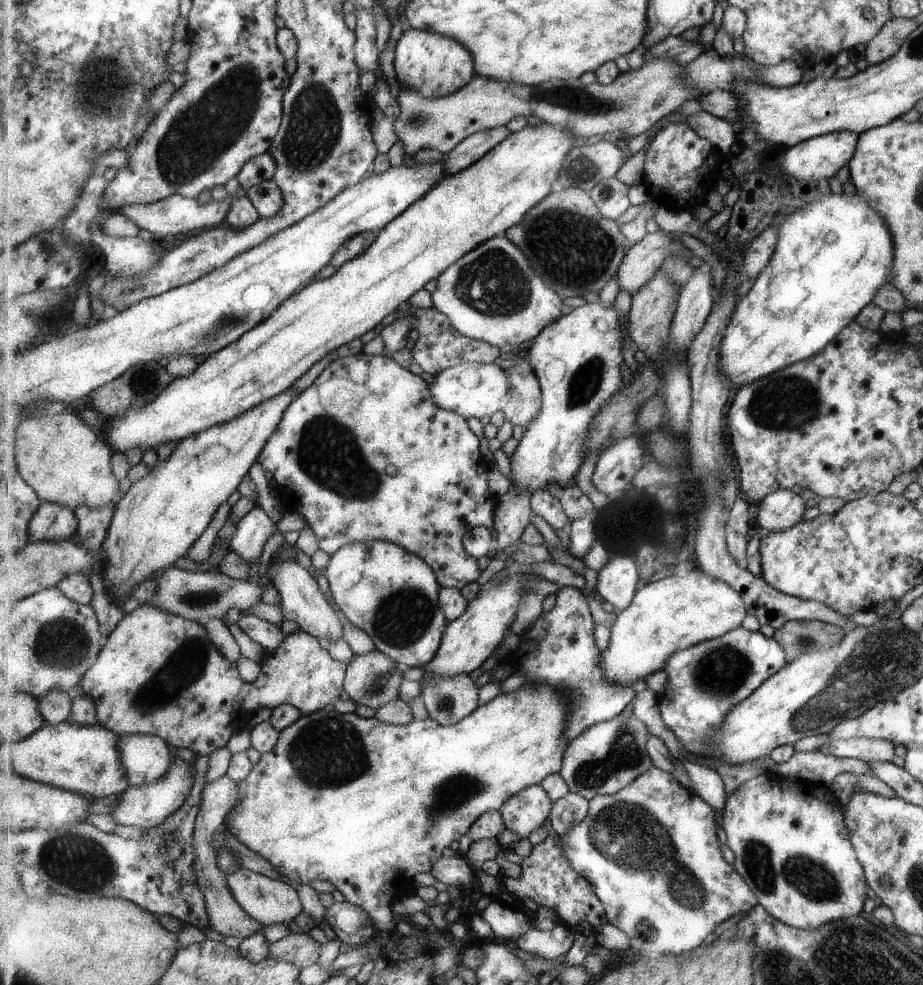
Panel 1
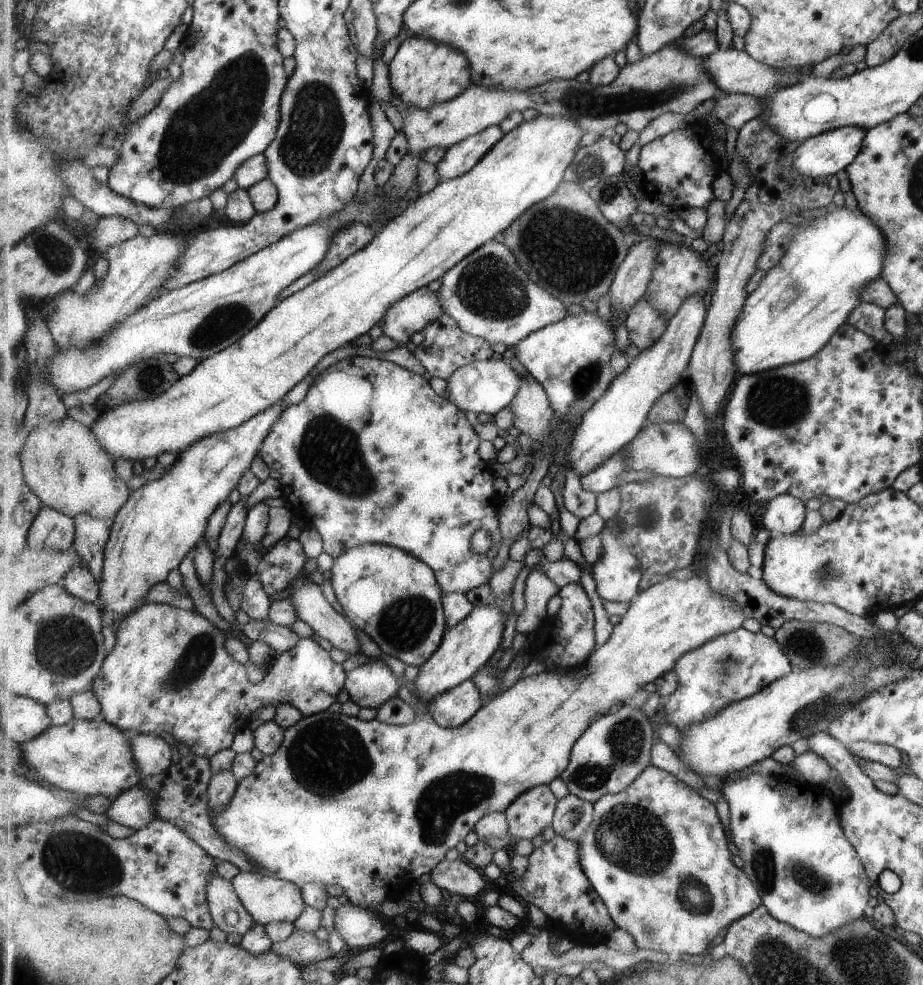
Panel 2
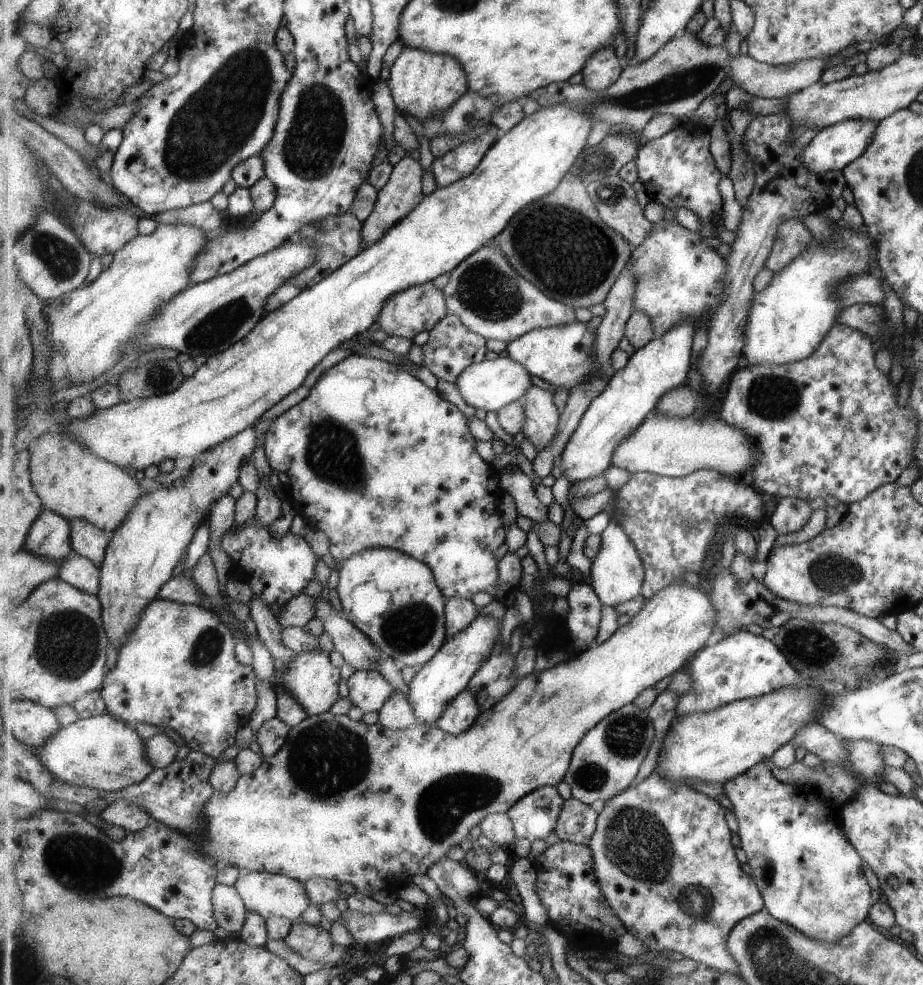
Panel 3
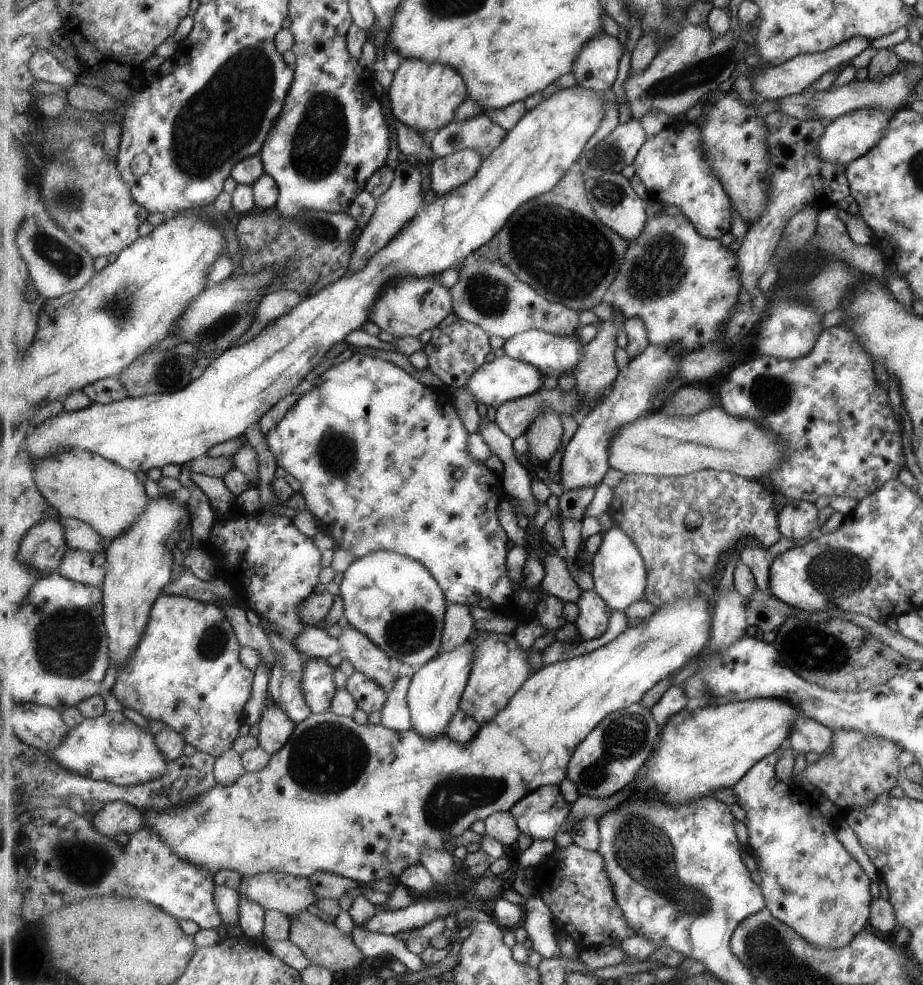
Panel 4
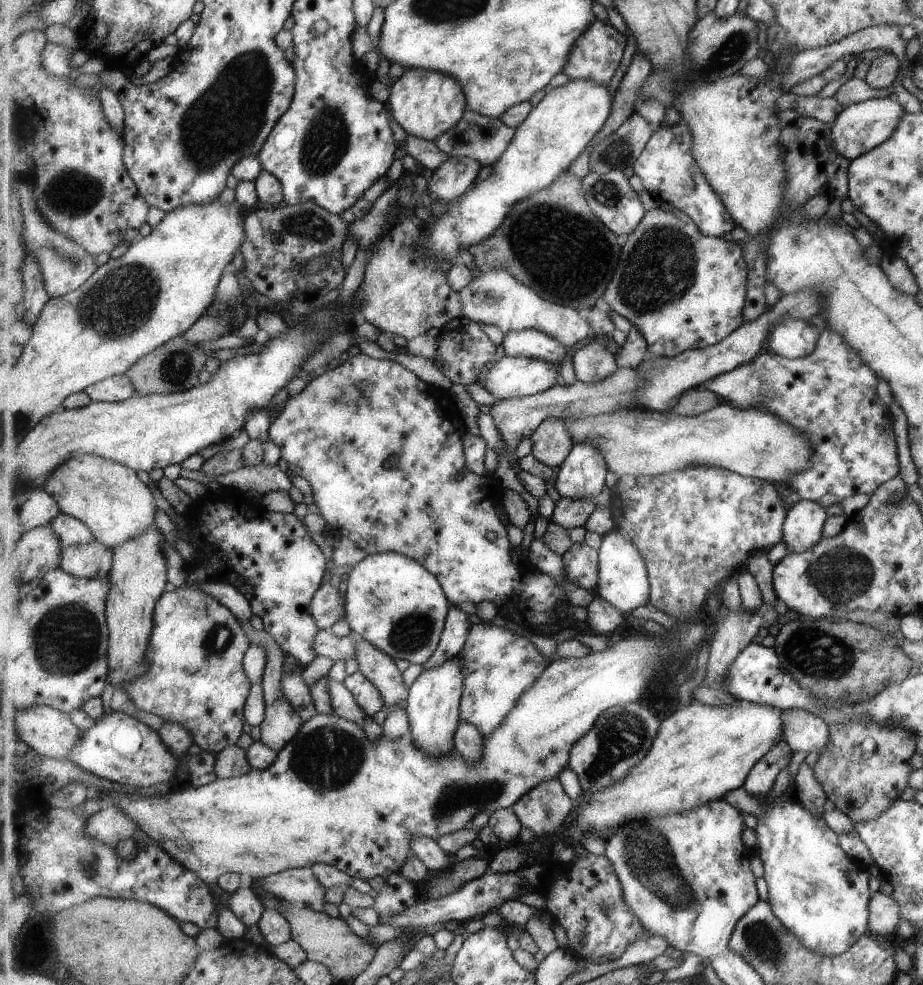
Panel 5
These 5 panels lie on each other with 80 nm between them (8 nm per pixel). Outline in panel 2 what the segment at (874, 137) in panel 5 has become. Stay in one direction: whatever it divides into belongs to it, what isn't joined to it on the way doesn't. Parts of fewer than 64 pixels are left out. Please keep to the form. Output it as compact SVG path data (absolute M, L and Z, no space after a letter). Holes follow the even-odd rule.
M851 125L812 136L796 150L795 168L812 179L833 175L858 155L865 136L865 129Z

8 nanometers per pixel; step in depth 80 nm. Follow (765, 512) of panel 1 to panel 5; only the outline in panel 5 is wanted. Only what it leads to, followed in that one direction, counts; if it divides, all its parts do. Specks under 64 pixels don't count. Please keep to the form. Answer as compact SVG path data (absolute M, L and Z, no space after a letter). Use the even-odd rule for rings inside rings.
M802 499L791 507L784 525L784 540L791 553L809 551L821 540L825 512L817 501Z

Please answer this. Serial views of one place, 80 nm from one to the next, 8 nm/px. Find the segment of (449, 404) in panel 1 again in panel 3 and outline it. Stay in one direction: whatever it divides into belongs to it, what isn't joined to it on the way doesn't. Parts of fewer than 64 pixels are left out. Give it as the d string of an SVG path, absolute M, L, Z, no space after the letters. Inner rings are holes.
M490 356L483 362L468 366L461 373L456 386L470 406L497 413L504 406L523 399L534 385L533 374L524 364L513 360L511 356Z

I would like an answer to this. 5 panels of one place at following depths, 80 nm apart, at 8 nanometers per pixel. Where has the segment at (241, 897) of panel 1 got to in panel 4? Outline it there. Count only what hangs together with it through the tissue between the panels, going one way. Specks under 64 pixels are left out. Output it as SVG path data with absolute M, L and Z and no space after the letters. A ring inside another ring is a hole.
M285 873L244 875L238 890L249 900L261 904L266 911L275 910L287 916L301 914L319 901L309 877L301 878Z

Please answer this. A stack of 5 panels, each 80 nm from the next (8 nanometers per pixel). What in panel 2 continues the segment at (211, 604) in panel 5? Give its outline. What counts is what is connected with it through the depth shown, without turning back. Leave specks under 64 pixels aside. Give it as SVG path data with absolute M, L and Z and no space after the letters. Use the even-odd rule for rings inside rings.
M143 602L137 610L133 611L127 618L124 618L118 626L116 632L117 641L110 655L107 656L104 662L104 667L91 689L95 691L97 698L100 700L102 706L102 718L107 719L111 724L119 727L123 732L127 734L145 733L149 734L171 734L175 740L182 743L191 749L191 752L213 758L217 752L221 752L223 748L230 748L234 743L235 737L238 735L238 731L245 729L247 725L247 717L257 708L261 706L273 705L275 707L283 703L291 703L303 712L305 717L313 716L319 713L324 713L329 710L335 702L337 702L337 696L339 692L346 686L346 677L343 666L336 663L331 656L330 652L327 652L325 648L321 648L315 640L301 639L301 642L293 647L291 650L285 651L277 655L274 662L274 666L270 668L269 672L264 675L264 679L256 684L249 682L247 678L247 670L243 663L236 661L234 656L227 650L226 638L224 632L217 628L213 622L207 620L203 615L197 611L180 609L178 606L174 607L167 603L154 603Z

